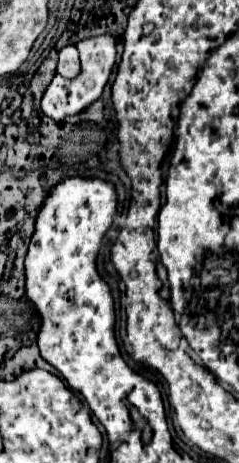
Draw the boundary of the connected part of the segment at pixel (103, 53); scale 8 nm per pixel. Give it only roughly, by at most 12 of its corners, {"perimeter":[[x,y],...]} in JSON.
{"perimeter":[[115,38],[84,39],[81,75],[55,73],[41,97],[53,119],[97,101],[116,65]]}

